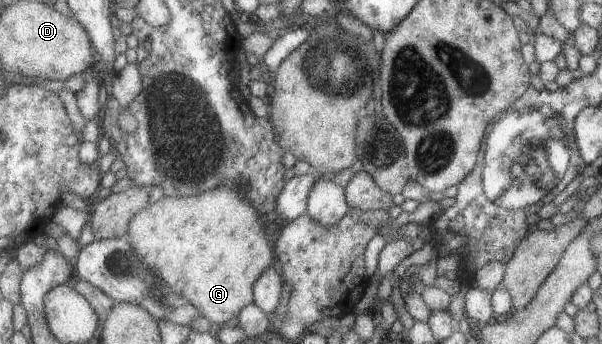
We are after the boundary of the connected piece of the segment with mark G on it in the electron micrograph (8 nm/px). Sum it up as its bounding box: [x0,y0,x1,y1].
[126,187,277,326]

